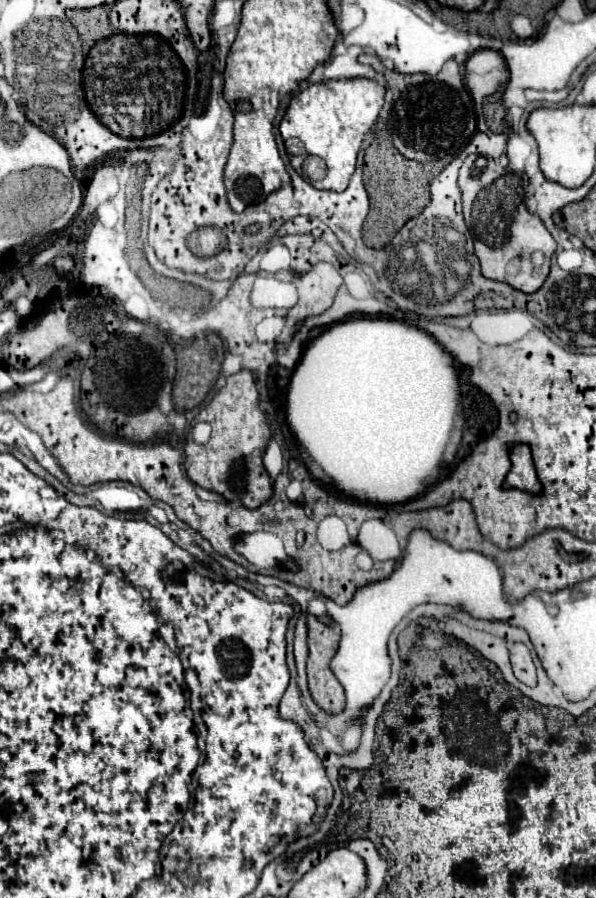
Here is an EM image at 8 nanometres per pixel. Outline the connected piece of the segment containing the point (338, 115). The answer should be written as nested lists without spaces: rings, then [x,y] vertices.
[[[337,79],[315,83],[299,91],[281,121],[281,135],[287,145],[289,161],[303,175],[303,161],[309,155],[317,155],[327,163],[325,179],[313,183],[317,189],[345,191],[349,179],[355,171],[357,153],[361,149],[365,133],[377,121],[377,115],[383,107],[385,87],[373,79]]]

